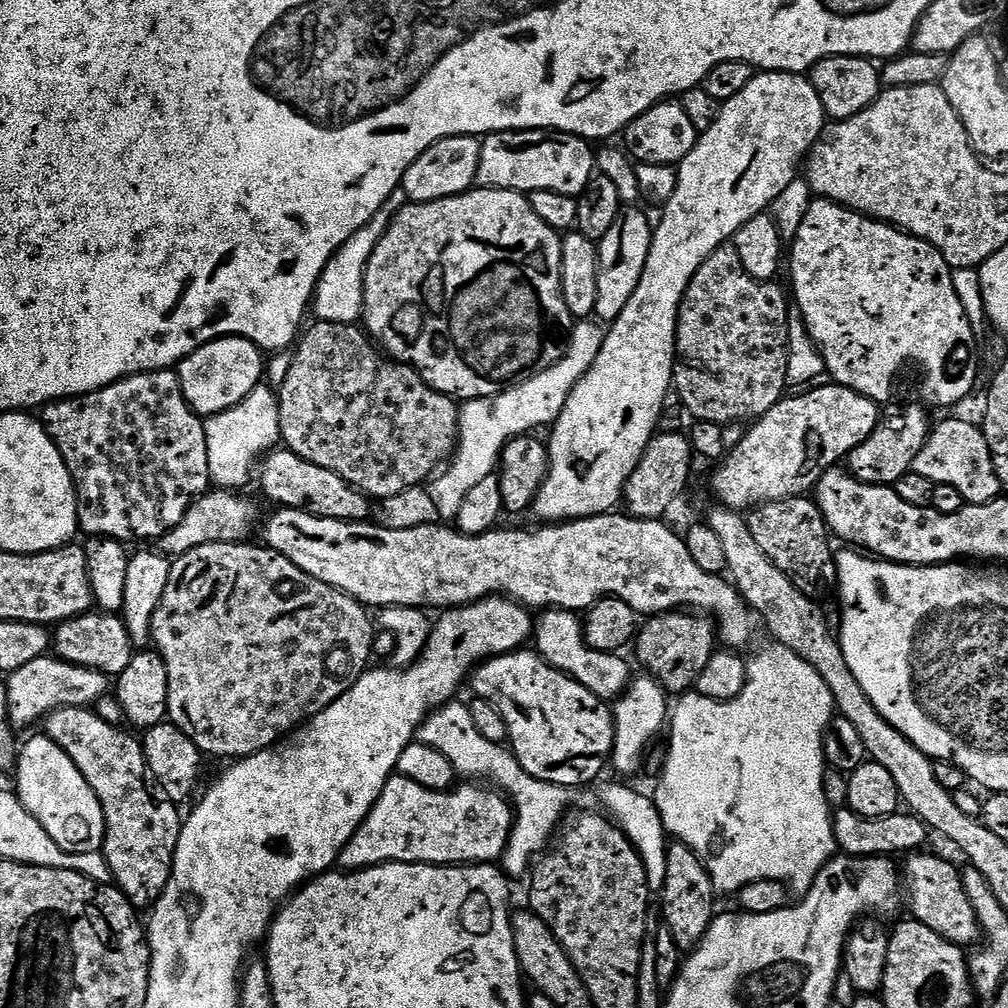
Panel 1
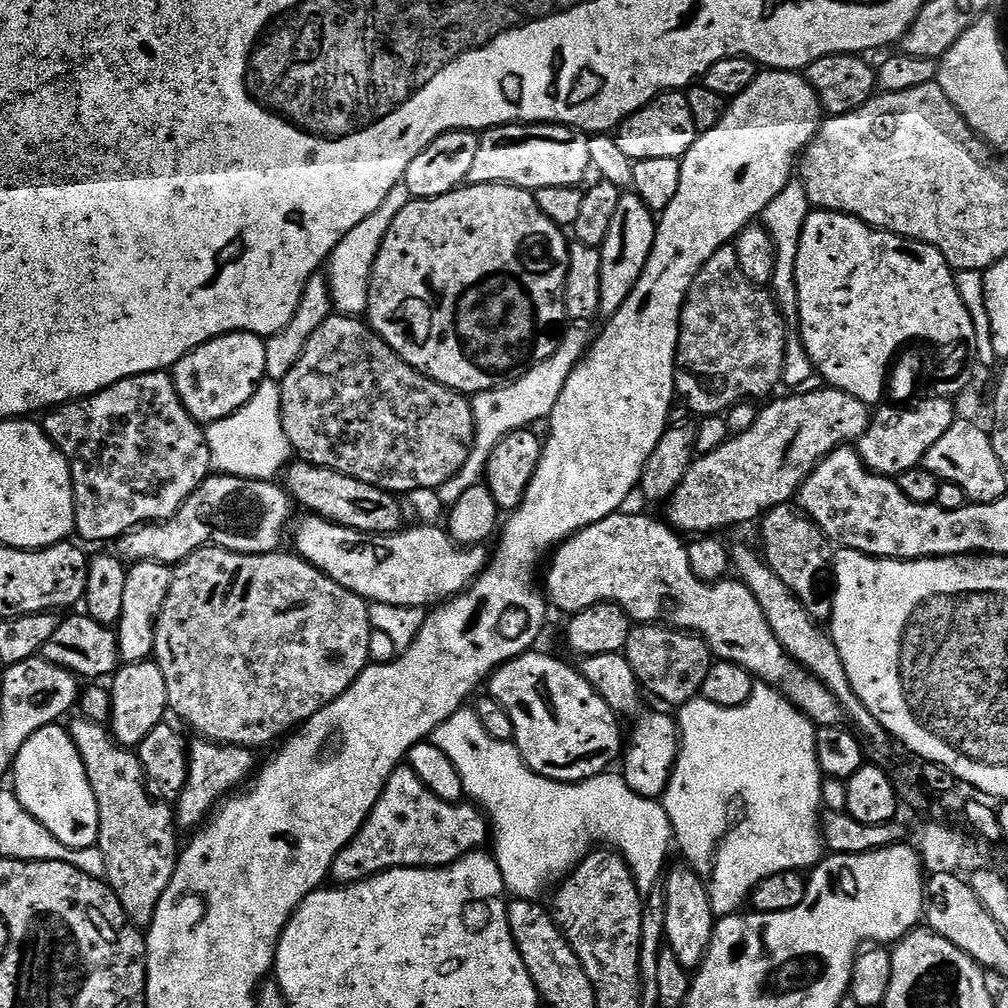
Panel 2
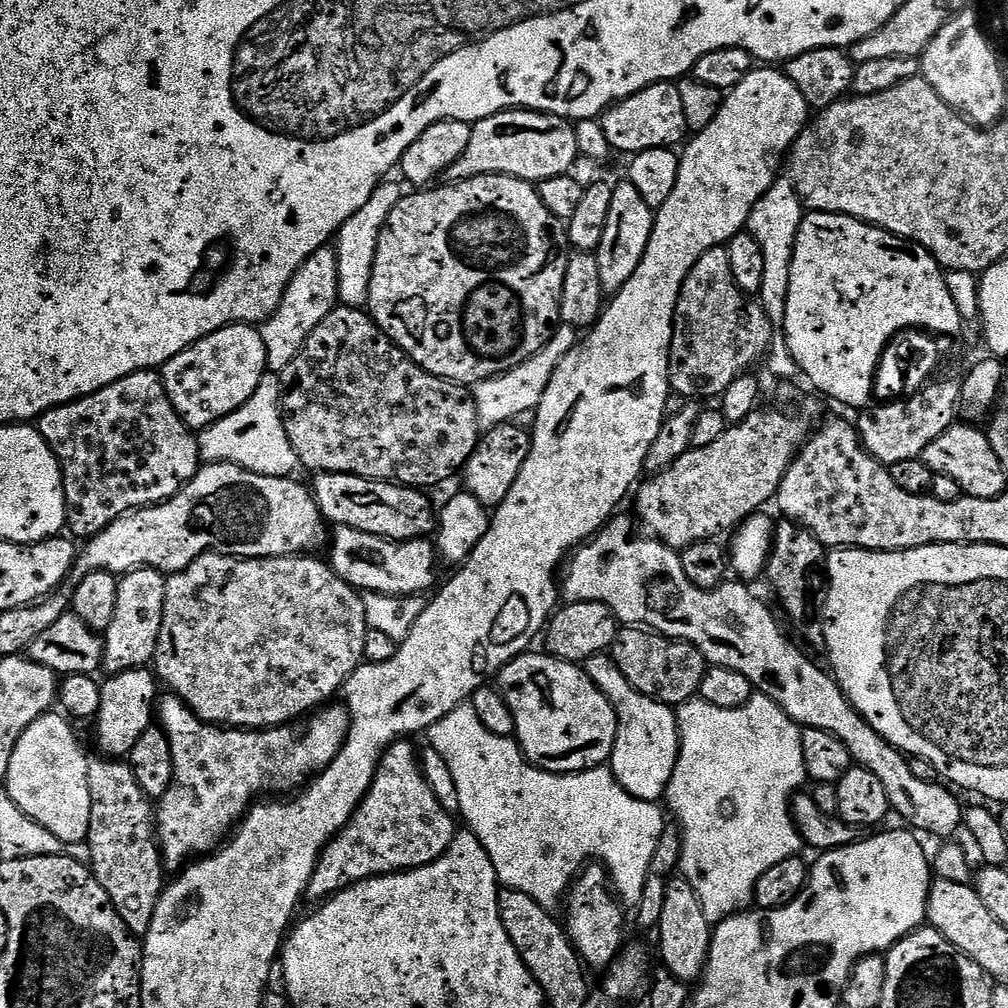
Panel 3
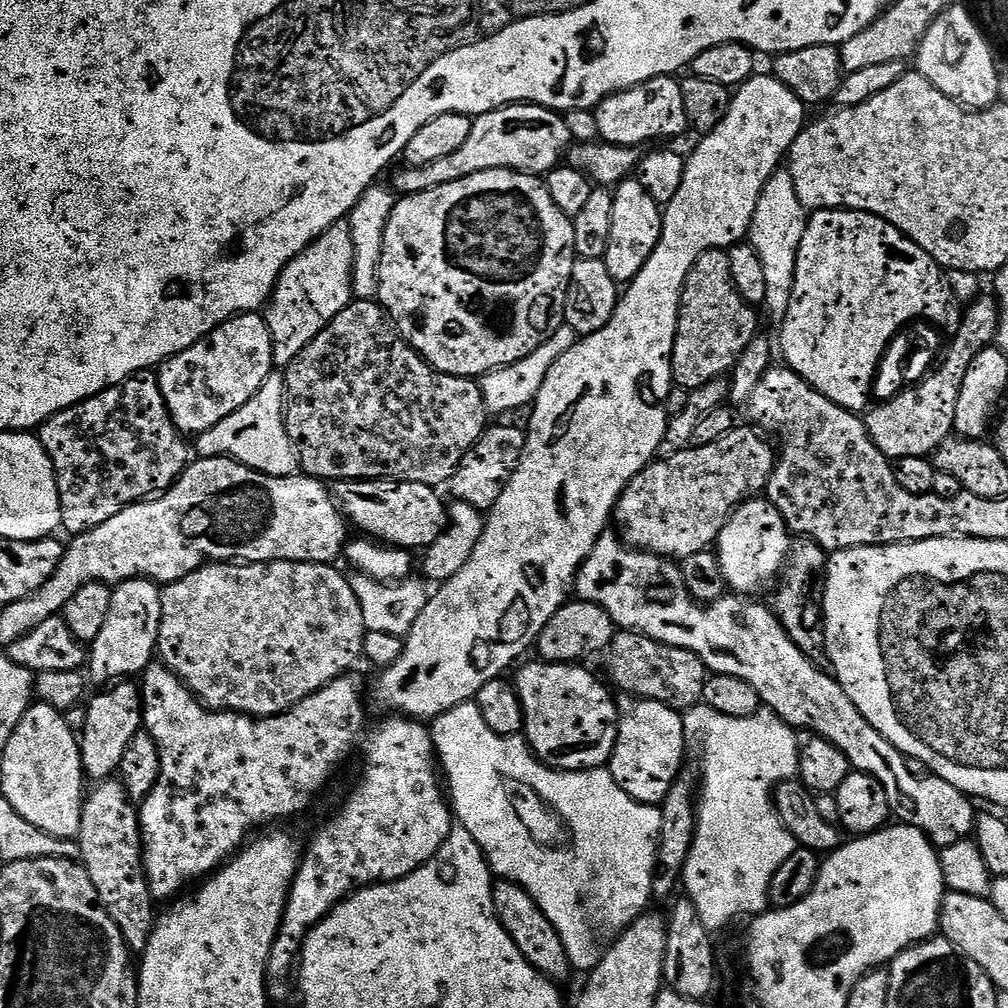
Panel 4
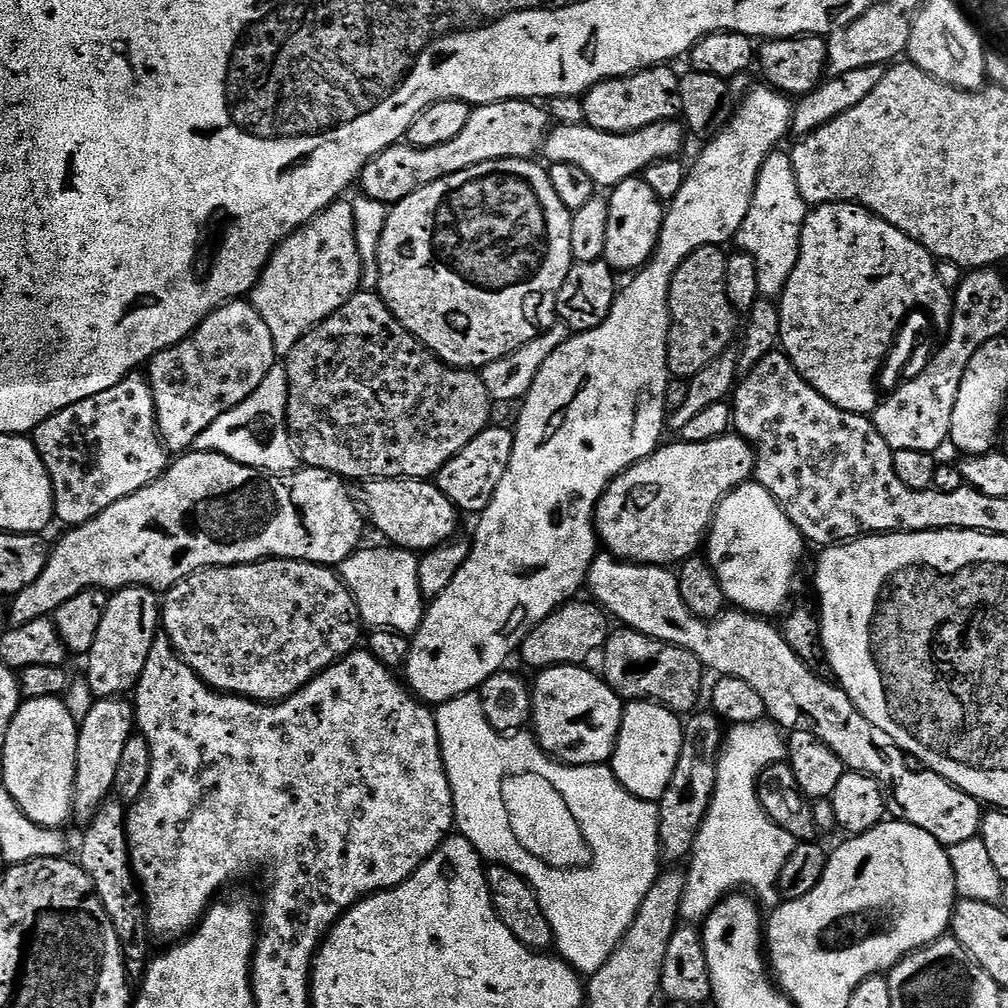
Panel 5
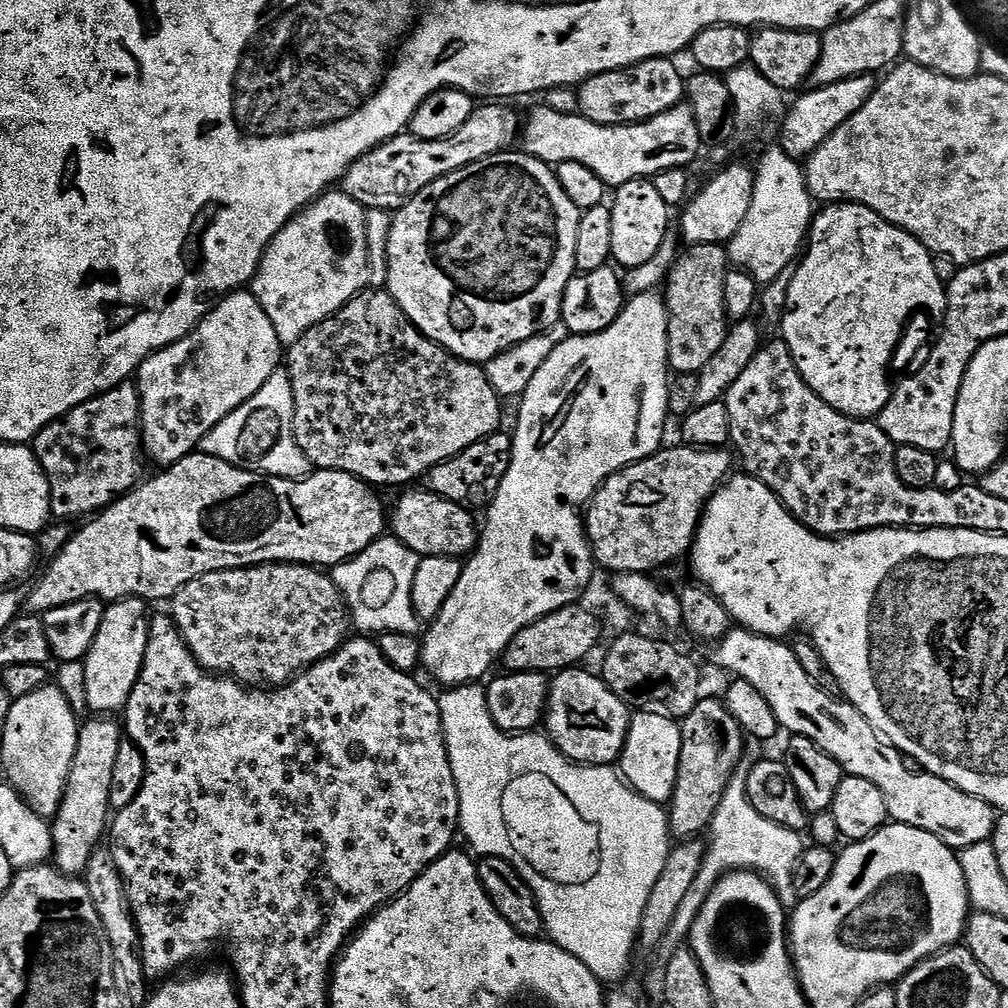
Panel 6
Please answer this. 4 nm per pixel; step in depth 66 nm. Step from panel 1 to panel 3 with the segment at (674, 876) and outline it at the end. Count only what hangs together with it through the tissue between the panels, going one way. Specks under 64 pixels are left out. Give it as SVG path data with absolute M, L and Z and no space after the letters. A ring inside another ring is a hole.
M683 878L672 880L670 886L666 886L666 906L662 906L658 929L663 971L687 985L699 981L708 964L713 931L714 925L706 918L706 914L702 914L702 902L698 902L698 894L694 894L690 882Z

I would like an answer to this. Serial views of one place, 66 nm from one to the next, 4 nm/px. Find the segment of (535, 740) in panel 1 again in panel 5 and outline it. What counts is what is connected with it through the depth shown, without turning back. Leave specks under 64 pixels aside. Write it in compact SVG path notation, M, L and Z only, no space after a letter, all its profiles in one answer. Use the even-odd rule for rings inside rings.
M560 664L539 673L536 685L531 685L532 718L536 741L541 748L561 764L607 765L616 748L624 704L616 691L599 675L587 672L587 667Z

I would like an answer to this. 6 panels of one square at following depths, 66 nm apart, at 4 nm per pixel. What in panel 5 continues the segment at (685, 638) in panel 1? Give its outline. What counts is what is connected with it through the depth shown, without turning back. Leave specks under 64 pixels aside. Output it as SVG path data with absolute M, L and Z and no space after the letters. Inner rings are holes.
M621 627L619 631L613 631L604 643L602 678L616 691L621 701L648 700L677 714L695 713L706 675L704 663L690 654L690 650L650 638L633 628Z

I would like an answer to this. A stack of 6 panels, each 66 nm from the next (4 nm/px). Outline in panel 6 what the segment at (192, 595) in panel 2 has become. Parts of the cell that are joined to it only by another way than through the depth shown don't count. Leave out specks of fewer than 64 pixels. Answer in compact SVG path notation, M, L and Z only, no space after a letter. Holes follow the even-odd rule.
M258 564L254 568L227 568L221 572L211 572L202 574L186 586L182 586L175 592L170 601L170 615L178 626L186 646L194 654L194 658L207 670L221 676L227 676L233 680L239 680L245 686L279 686L287 684L294 677L306 671L310 666L314 666L319 660L324 660L330 654L334 654L343 646L344 641L349 639L353 631L352 614L348 610L348 603L338 590L335 579L327 571L321 570L316 566L306 564Z

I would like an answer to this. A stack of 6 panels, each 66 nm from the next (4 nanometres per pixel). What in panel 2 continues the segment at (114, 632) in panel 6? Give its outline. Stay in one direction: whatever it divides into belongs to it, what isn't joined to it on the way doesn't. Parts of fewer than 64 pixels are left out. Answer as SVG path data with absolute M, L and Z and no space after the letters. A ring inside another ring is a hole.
M142 560L133 563L126 574L126 591L122 597L122 616L114 631L120 659L124 664L137 664L139 660L149 659L156 651L156 623L166 594L170 590L174 572L167 564L153 560Z

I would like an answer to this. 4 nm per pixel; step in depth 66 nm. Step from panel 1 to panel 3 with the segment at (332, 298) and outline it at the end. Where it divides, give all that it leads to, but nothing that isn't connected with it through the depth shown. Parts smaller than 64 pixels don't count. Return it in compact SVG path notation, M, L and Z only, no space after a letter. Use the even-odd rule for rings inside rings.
M380 183L374 190L374 194L370 194L366 206L362 206L362 210L358 210L358 214L350 214L350 218L346 218L346 222L334 237L334 247L338 258L339 303L343 307L363 309L368 303L370 278L374 270L378 238L387 229L390 214L394 210L394 206L398 206L402 195L402 189L398 185L388 183Z

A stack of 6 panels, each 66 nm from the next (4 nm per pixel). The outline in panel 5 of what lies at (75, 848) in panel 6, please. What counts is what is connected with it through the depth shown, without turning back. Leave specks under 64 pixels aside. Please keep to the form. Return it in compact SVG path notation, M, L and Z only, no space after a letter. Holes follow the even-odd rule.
M100 698L95 701L86 720L78 725L78 754L76 755L76 789L72 799L75 819L91 820L93 814L113 795L114 774L126 742L134 735L136 713L124 698Z

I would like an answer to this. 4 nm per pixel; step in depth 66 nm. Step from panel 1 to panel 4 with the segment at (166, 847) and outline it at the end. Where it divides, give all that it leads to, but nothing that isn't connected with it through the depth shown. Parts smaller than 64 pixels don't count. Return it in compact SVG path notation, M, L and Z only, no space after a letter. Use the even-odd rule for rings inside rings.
M109 778L97 783L87 793L84 820L80 823L79 859L88 871L100 903L107 907L118 930L122 930L128 951L143 954L148 948L158 919L148 875L144 869L144 840L140 837L140 814L137 805L119 779Z

